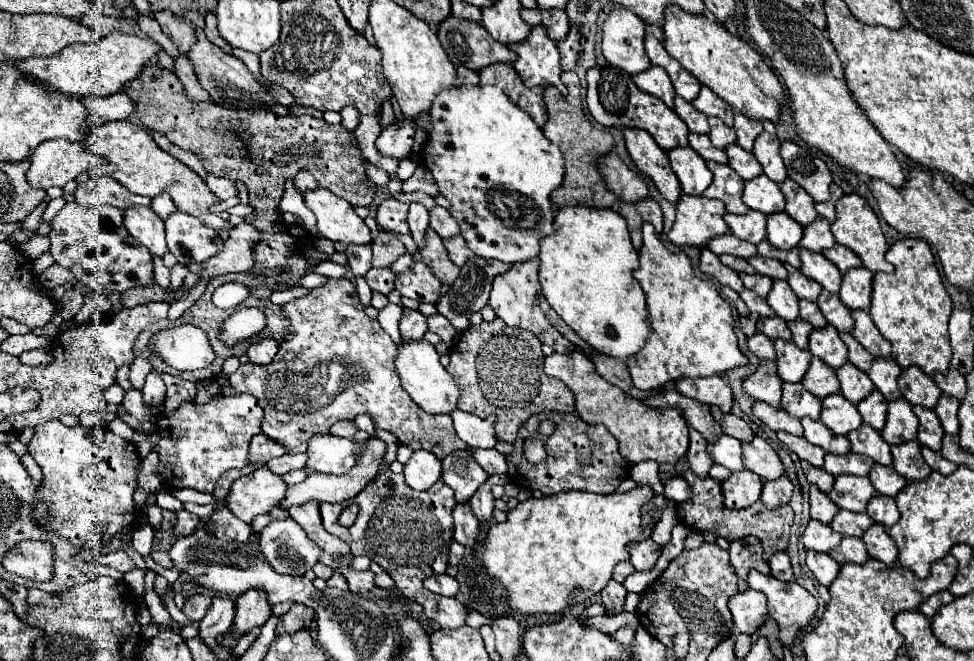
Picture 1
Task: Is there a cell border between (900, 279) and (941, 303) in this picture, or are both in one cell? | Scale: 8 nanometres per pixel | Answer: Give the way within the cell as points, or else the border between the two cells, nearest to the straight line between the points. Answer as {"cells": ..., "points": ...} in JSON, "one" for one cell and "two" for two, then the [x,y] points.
{"cells":"one","points":[[914,282],[924,299]]}

